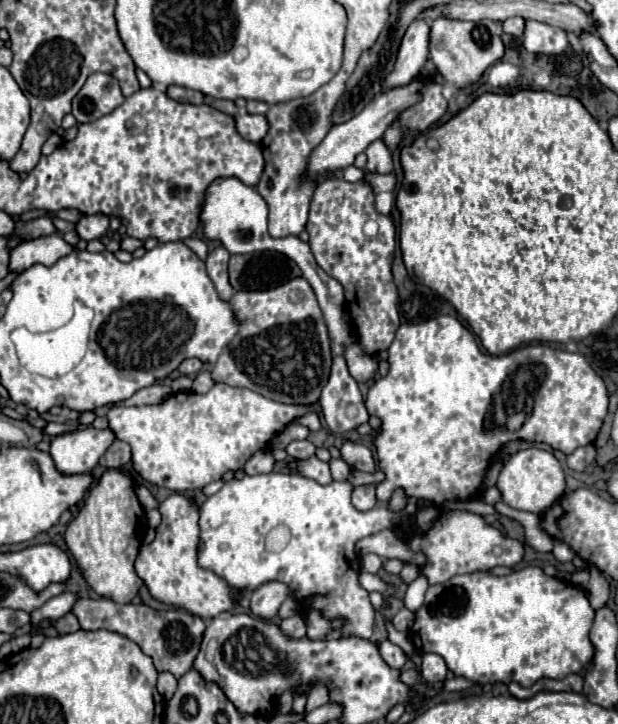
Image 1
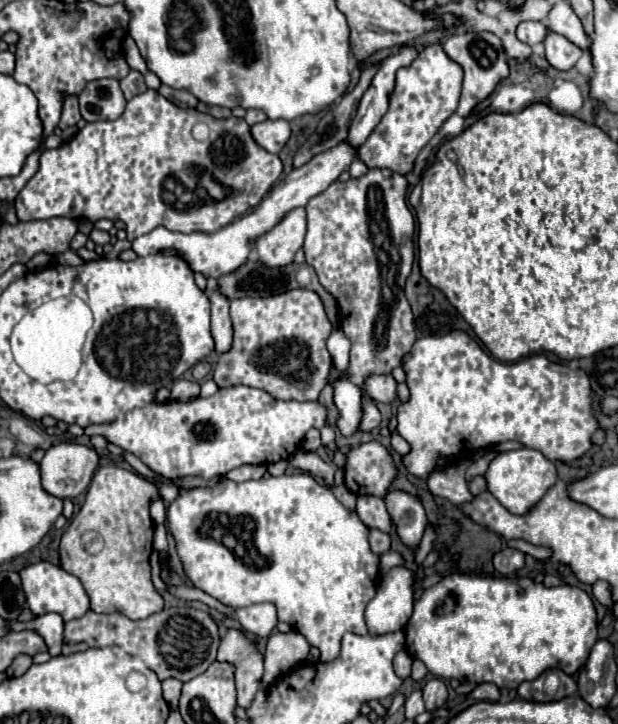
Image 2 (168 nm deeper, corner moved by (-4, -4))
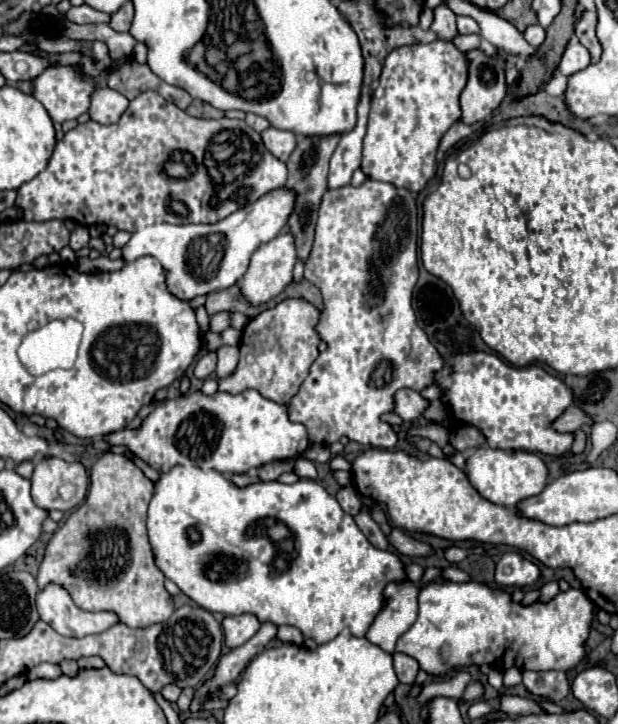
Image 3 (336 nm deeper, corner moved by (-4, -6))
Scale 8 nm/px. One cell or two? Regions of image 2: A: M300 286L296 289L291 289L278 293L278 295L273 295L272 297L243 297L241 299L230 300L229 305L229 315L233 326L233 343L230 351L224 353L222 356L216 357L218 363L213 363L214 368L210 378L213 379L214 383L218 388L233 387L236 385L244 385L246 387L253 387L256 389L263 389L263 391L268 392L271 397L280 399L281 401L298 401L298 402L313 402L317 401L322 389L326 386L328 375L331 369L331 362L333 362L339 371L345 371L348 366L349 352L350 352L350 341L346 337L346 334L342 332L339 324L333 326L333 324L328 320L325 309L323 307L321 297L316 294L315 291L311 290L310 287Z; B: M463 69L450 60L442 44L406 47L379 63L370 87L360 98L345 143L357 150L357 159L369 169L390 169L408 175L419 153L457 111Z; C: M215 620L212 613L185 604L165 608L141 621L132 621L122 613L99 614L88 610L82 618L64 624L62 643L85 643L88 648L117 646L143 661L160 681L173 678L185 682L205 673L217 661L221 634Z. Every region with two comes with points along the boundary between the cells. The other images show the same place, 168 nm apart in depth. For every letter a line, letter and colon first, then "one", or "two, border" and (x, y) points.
A: two, border (333, 326), (326, 339), (327, 351), (333, 361)
B: two, border (420, 48), (413, 59), (395, 73), (385, 112), (356, 149)
C: one

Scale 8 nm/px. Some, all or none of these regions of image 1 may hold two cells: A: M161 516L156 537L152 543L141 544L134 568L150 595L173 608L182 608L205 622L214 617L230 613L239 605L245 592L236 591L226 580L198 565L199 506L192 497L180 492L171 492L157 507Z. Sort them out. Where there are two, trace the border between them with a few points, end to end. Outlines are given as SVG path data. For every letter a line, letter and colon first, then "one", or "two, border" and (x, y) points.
A: one

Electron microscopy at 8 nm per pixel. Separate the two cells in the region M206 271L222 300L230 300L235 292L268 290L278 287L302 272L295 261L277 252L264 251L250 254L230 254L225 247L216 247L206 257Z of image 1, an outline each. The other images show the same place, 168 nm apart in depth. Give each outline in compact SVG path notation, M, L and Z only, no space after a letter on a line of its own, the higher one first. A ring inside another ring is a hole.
M216 247L206 257L206 271L222 300L230 300L235 290L230 285L228 264L231 254L225 247Z
M271 251L231 254L228 274L235 292L268 290L302 276L295 261Z

